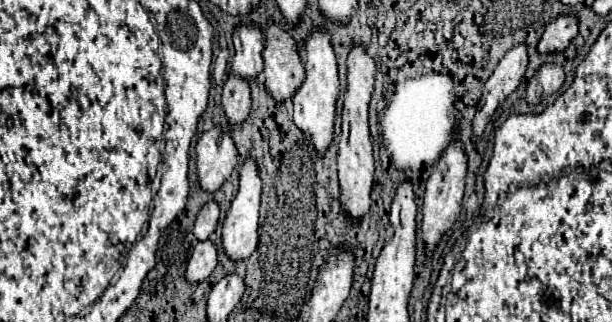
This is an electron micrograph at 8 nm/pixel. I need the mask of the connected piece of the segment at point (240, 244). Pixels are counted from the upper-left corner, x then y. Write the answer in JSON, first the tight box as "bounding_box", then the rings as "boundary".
{"bounding_box":[223,157,261,261],"boundary":[[[247,157],[239,171],[239,189],[237,195],[227,211],[225,223],[223,223],[223,247],[229,259],[241,261],[247,259],[253,249],[257,247],[257,227],[259,227],[259,203],[261,203],[261,177],[259,167],[253,157]]]}

